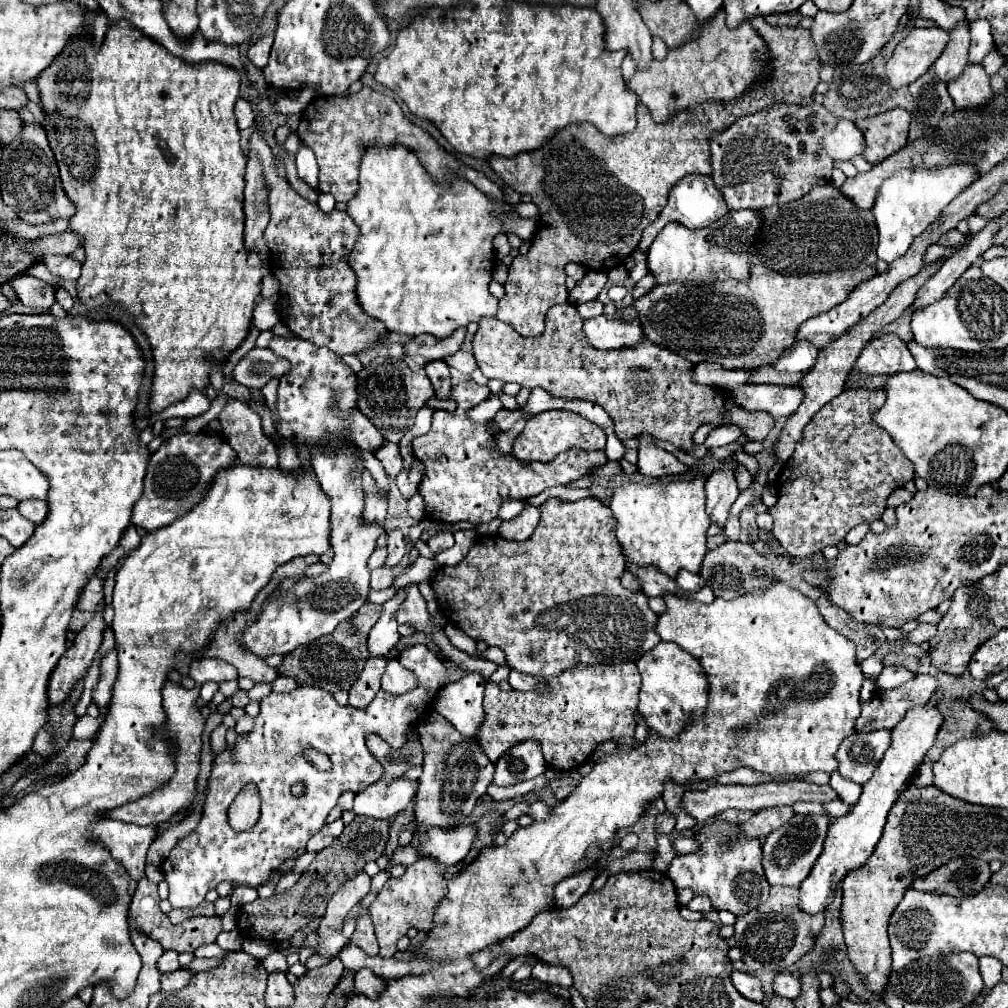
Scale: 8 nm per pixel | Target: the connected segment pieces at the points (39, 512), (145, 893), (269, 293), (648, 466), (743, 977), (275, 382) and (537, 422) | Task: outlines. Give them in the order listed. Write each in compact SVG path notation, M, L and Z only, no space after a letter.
M26 499L26 501L20 501L18 503L18 511L30 519L32 523L42 523L46 513L48 513L48 503L42 501L42 499Z
M142 879L138 883L138 889L132 897L132 905L130 905L130 923L134 927L138 927L145 935L150 935L152 939L160 941L164 949L170 949L170 951L176 951L176 953L184 953L184 951L196 951L198 947L206 945L206 943L214 943L214 939L218 937L218 933L222 931L220 927L220 917L208 917L206 919L206 925L202 923L202 917L198 919L198 925L192 925L192 927L182 927L182 925L172 925L168 921L168 916L162 913L160 907L160 897L158 897L158 891L156 891L156 885L150 883L148 879Z
M264 277L262 279L262 291L260 291L260 297L262 299L268 299L268 297L276 297L278 295L278 281L274 277Z
M640 433L638 439L638 471L646 477L664 477L684 473L688 467L672 453L660 449L650 433Z
M732 971L730 979L732 979L734 987L736 987L746 999L758 1001L758 1003L764 999L762 985L760 985L760 981L758 981L754 975L750 975L750 973L740 973L740 971Z
M272 378L262 389L262 393L265 397L266 404L272 413L272 419L278 421L278 407L276 406L277 390L279 385L279 379Z
M544 411L530 419L524 431L518 435L512 453L524 461L552 461L558 453L570 447L584 447L584 449L604 449L606 433L600 425L588 421L586 417L572 413L572 411Z

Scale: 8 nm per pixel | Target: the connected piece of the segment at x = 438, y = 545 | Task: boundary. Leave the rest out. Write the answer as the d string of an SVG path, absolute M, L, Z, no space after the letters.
M442 531L442 533L434 535L434 537L430 537L430 541L428 541L428 547L432 549L434 555L436 555L438 551L442 551L442 549L452 547L452 545L454 545L454 535L452 535L450 531Z

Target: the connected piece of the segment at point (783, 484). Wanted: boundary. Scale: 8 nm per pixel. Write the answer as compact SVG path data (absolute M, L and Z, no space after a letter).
M880 389L842 391L806 425L802 441L788 461L788 471L778 479L778 503L770 509L770 515L774 517L772 535L780 541L788 555L810 557L816 551L822 551L826 545L840 543L858 523L872 523L874 519L880 519L882 511L886 509L888 495L898 487L904 487L904 483L914 477L912 463L896 447L890 435L872 421L872 415L878 411L880 403L884 403L884 391Z

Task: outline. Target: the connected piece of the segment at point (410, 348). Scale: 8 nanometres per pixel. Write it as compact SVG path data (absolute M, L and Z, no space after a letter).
M456 329L446 339L432 339L432 335L418 335L404 343L404 363L412 371L420 371L426 363L436 359L446 359L448 355L456 353L464 341L466 329Z

